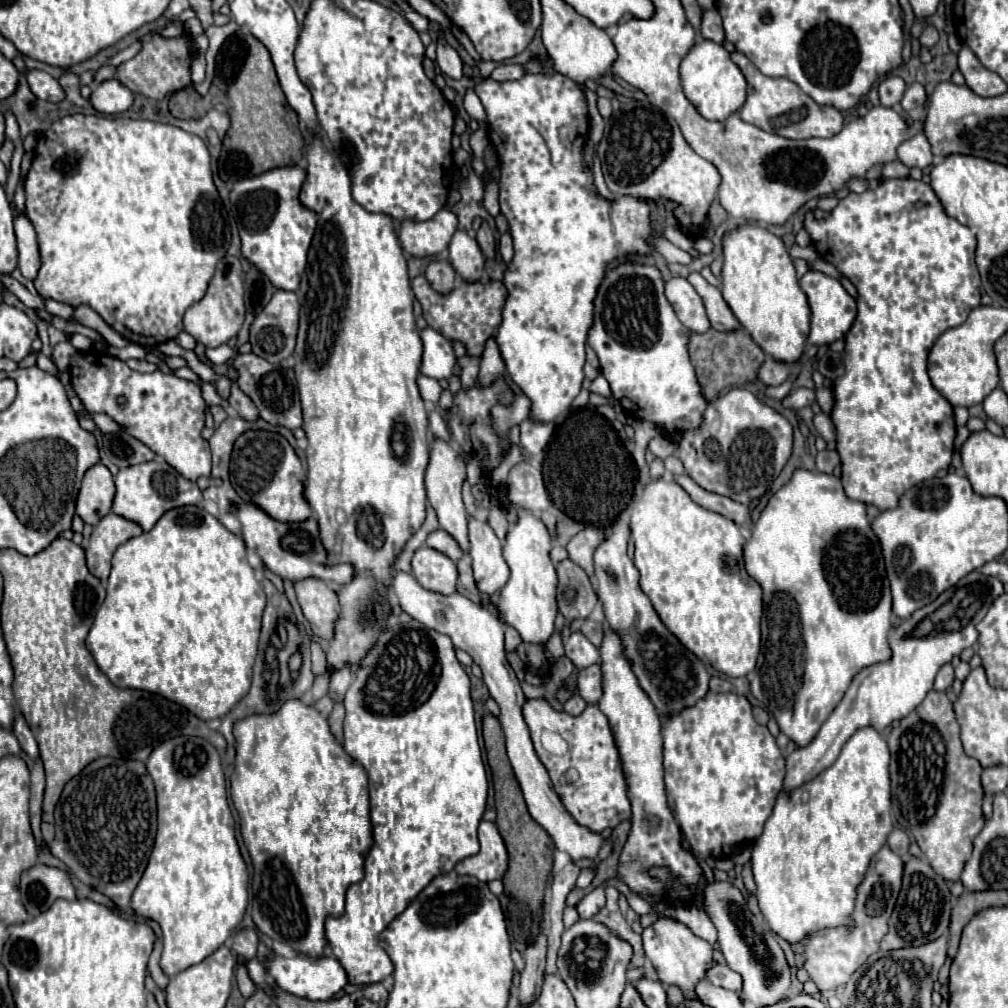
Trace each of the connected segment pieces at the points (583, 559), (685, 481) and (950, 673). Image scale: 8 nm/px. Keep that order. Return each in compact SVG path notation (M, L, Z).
M590 526L590 528L578 532L576 536L572 536L572 540L566 544L570 560L576 562L578 566L582 566L590 578L592 578L592 572L594 572L592 554L594 554L596 546L602 542L602 538L604 538L602 532L598 528Z
M674 476L674 480L688 492L688 496L700 504L702 508L706 510L712 510L712 512L718 512L730 520L734 520L736 524L744 524L748 522L748 506L740 504L740 502L734 502L732 498L726 498L726 496L720 496L720 494L714 494L714 492L708 492L704 488L700 488L690 476Z
M946 664L940 668L938 676L936 676L936 682L934 682L934 690L936 692L946 692L952 688L952 682L954 682L954 668L952 664Z

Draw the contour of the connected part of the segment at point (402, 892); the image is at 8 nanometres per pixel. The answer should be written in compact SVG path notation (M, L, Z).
M412 620L406 626L392 626L388 628L380 638L378 644L370 650L370 656L356 668L354 672L354 682L350 690L346 692L344 698L344 708L346 708L346 718L344 718L344 750L346 754L360 764L368 772L368 788L370 788L370 810L372 810L372 826L374 826L374 846L370 848L366 856L366 874L358 884L352 884L346 894L346 910L340 918L328 918L326 920L326 938L328 944L334 952L334 956L342 962L342 966L348 972L348 980L354 984L372 984L372 982L382 982L386 976L394 972L394 964L380 946L380 932L398 916L406 910L406 906L438 876L452 872L454 866L468 858L474 856L480 846L478 846L478 824L482 820L482 814L486 810L488 795L488 778L484 762L482 762L482 752L478 746L478 732L476 732L476 720L474 720L474 704L470 698L470 678L464 670L464 666L456 658L454 644L450 642L448 636L426 628L424 624Z

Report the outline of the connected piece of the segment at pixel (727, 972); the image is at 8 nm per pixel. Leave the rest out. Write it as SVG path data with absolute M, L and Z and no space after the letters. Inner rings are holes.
M716 964L708 972L708 980L714 986L720 986L720 988L728 988L728 990L734 990L734 992L742 990L742 976L734 970L730 970L728 966L722 966L722 964Z

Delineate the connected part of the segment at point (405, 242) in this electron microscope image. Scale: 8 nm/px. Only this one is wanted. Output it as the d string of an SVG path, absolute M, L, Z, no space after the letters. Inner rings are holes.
M442 208L434 218L426 222L412 222L404 220L400 226L400 244L402 250L414 258L432 258L442 254L454 232L458 230L456 214Z

